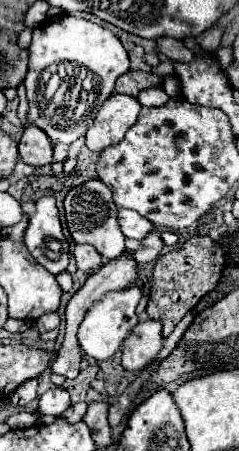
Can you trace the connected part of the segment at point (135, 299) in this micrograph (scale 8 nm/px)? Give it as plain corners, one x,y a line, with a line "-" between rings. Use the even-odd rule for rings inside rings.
130,288
124,292
110,292
110,294
106,294
106,298
96,302
90,308
90,312
86,312
86,316
78,328
78,342
90,358
94,358
98,362
110,360
122,348
124,340
132,334
132,328
138,324
138,316
134,310
136,310
142,294
144,294
142,288

